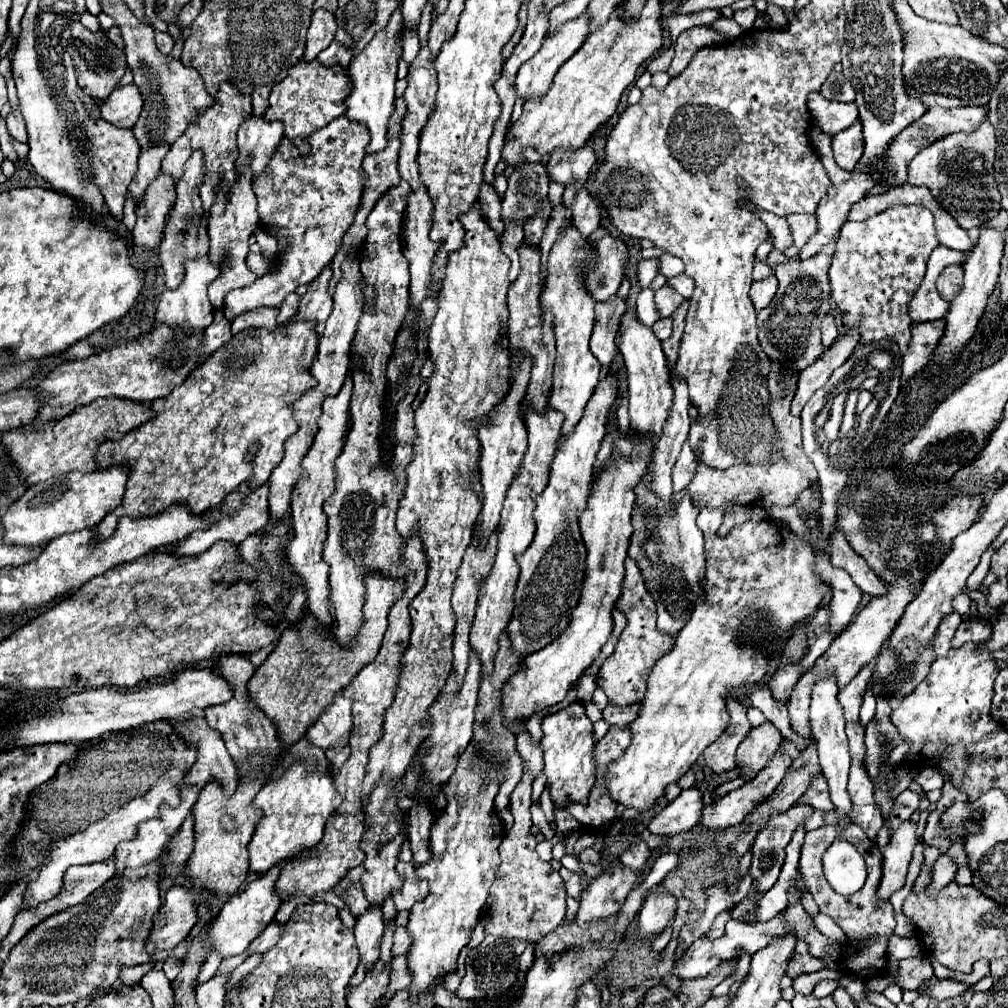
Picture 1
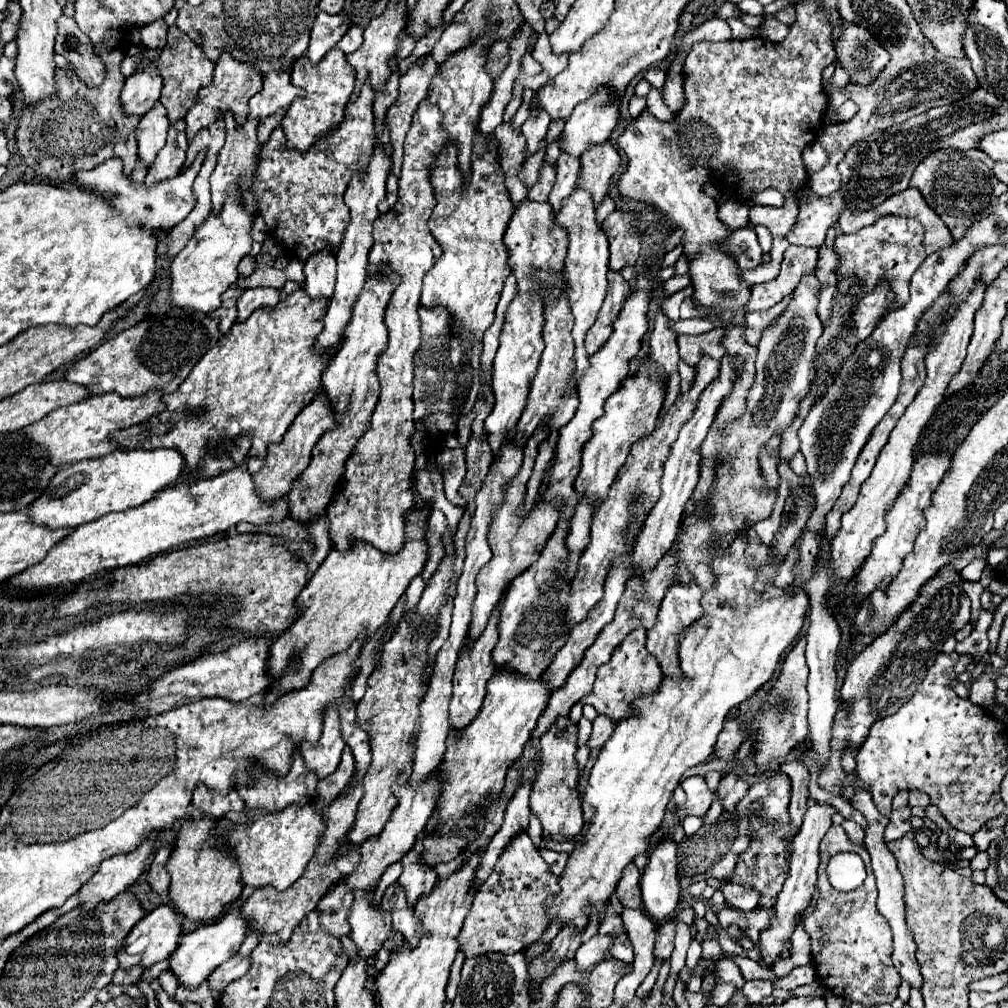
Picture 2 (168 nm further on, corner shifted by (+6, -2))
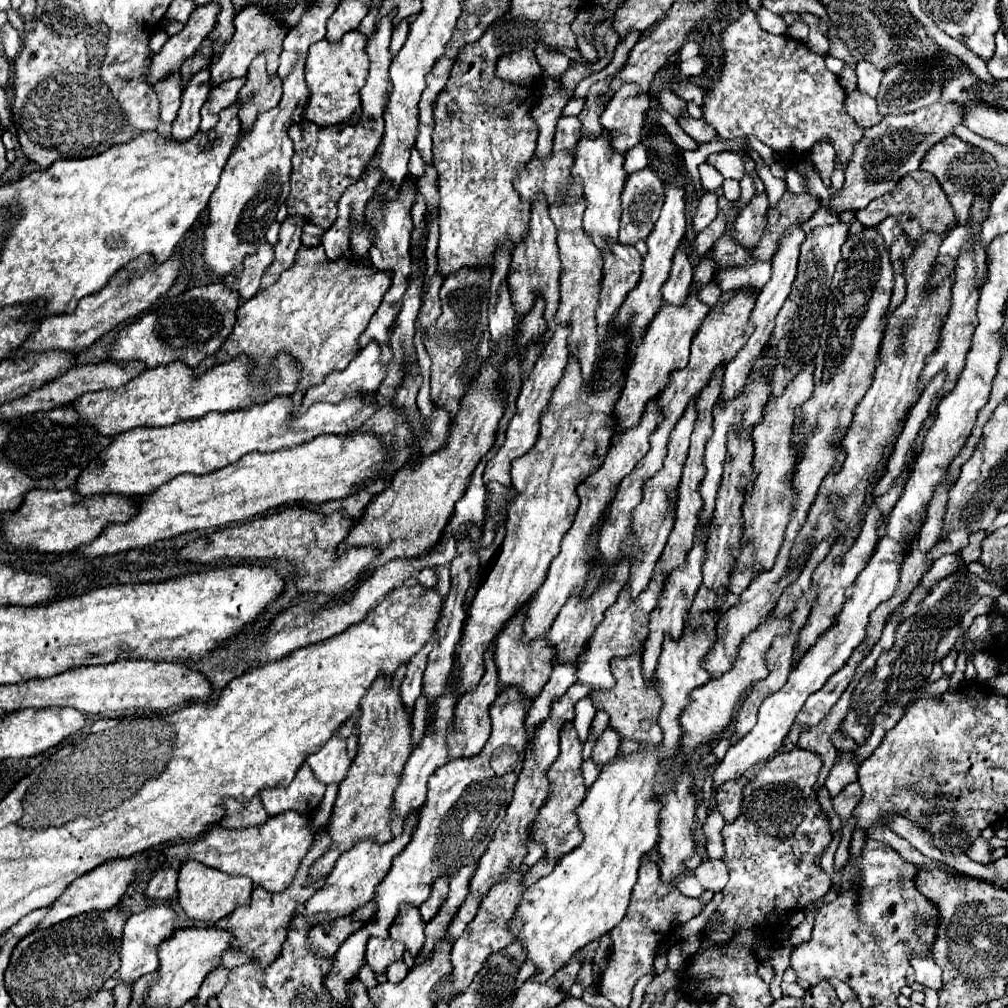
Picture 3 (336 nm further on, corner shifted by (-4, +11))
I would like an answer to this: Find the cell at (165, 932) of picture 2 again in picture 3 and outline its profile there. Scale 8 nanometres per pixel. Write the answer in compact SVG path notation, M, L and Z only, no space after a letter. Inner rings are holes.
M156 903L156 905L148 907L142 913L134 913L126 921L126 925L124 925L122 947L120 947L120 969L116 971L114 977L120 979L120 981L134 983L142 975L156 971L158 965L160 965L160 961L158 961L158 947L168 937L172 937L172 933L176 931L174 923L176 923L176 911L172 909L170 903Z

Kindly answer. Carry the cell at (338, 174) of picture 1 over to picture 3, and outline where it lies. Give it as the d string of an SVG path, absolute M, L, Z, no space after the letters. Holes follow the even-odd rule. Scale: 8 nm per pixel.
M386 15L378 21L376 33L368 39L366 53L370 57L370 75L360 91L362 115L356 125L340 123L332 127L318 127L304 119L288 129L288 137L294 143L290 195L286 199L288 215L300 215L308 223L328 229L336 219L336 201L350 185L360 179L360 175L364 173L364 165L368 165L368 157L372 157L376 145L380 145L380 137L384 131L382 115L388 103L388 93L392 89L388 77L388 65L392 63L392 55L388 51L392 29L392 17Z

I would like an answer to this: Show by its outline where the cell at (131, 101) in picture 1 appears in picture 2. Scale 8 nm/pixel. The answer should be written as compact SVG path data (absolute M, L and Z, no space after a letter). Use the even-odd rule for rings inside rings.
M148 66L146 70L134 72L126 78L122 88L122 108L128 114L146 114L154 102L160 98L162 90L162 76L158 74L156 66Z

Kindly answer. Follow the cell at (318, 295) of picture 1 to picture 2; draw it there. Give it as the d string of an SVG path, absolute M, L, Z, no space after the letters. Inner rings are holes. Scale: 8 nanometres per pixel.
M328 246L328 250L320 250L318 254L312 254L306 260L304 274L306 274L304 288L306 288L308 296L312 296L312 298L318 298L318 296L332 298L334 274L336 274L334 250L330 250L330 246Z

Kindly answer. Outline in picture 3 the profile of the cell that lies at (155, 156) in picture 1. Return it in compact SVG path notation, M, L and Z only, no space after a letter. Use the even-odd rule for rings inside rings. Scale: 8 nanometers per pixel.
M174 73L168 79L154 85L156 95L160 99L160 121L172 123L180 109L180 95L182 95L182 81L180 75Z

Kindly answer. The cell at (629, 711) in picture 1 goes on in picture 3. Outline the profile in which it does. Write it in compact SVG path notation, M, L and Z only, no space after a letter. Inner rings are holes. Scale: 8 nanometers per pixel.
M608 725L596 739L596 745L592 749L592 759L598 763L598 767L602 767L618 753L618 747L620 747L620 735L614 727Z

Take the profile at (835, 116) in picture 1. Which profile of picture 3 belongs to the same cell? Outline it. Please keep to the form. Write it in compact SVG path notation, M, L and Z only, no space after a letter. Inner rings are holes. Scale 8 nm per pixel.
M863 59L856 65L856 75L858 75L858 91L876 97L884 73L880 73L880 69L876 69L872 63Z

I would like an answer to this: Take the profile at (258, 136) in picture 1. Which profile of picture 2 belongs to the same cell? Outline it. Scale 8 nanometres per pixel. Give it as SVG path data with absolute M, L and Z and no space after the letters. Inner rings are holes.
M292 64L286 66L286 70L266 72L262 92L250 100L248 118L264 120L266 116L274 114L278 108L288 108L290 102L302 94L302 88L296 88L290 82L290 70L292 70Z

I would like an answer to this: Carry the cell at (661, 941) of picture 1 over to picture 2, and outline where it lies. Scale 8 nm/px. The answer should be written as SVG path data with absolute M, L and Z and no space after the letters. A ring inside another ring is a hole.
M610 902L606 904L606 918L600 923L598 933L618 935L625 932L624 924Z

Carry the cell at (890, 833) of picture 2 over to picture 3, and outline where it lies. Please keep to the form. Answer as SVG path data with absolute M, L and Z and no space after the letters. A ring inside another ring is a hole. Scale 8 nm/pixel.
M978 837L968 849L966 849L966 855L972 859L972 861L978 861L978 863L990 863L990 847L986 843L986 839Z

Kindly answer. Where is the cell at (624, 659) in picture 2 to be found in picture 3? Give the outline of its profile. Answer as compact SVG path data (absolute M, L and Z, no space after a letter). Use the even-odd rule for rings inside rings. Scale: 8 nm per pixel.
M632 653L630 657L614 657L610 661L612 675L616 679L616 685L608 691L592 691L590 699L594 701L596 709L604 709L610 715L610 725L620 733L622 737L622 749L634 751L640 745L660 745L660 709L662 709L662 697L658 693L656 679L648 679L642 675L642 653Z

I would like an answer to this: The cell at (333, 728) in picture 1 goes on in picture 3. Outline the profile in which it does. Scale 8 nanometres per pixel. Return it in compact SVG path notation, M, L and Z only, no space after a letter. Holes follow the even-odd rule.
M334 733L334 737L314 755L310 755L306 759L306 763L312 767L314 775L322 781L322 783L340 783L346 773L348 767L352 763L352 759L346 753L346 739L342 739L338 733Z

